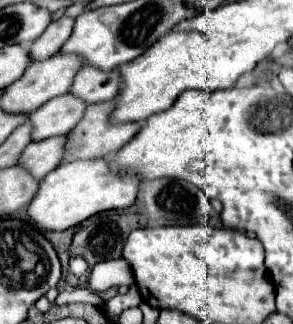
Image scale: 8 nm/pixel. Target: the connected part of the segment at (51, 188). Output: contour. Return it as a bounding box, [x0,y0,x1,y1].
[24,158,140,232]

